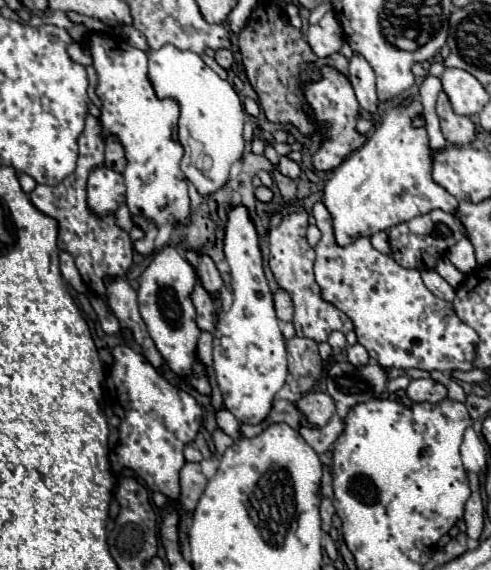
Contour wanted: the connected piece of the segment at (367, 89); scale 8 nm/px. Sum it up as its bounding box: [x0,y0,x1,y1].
[348,55,378,115]

